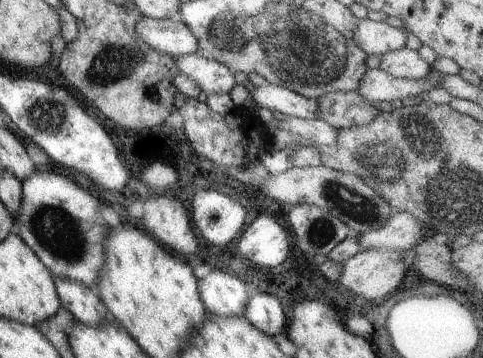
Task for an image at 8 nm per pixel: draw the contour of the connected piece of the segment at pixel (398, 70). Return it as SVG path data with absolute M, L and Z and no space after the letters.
M403 47L401 50L385 53L380 67L394 77L420 79L430 73L431 67L421 58L419 51Z

